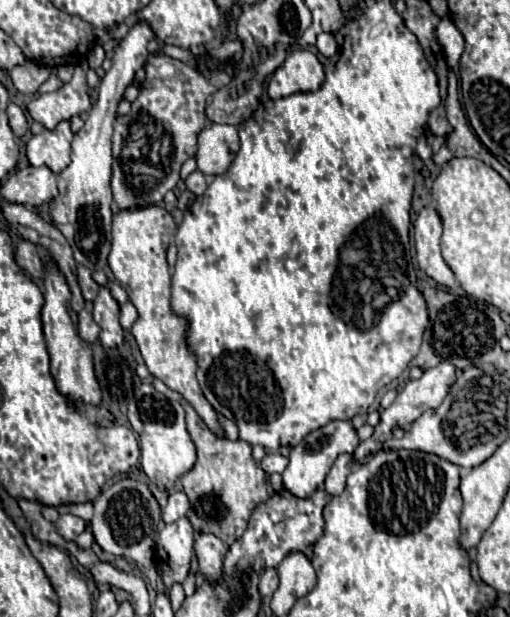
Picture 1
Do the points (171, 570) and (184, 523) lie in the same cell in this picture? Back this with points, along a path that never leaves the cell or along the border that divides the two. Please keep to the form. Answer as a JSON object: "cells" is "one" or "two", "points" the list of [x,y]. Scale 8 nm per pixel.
{"cells":"one","points":[[184,549]]}

